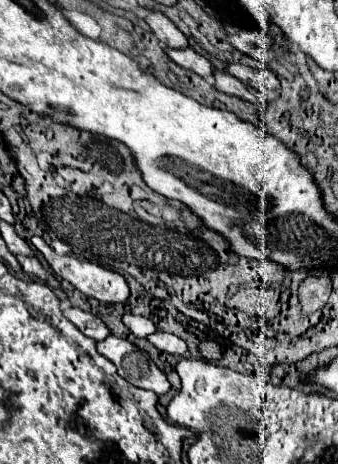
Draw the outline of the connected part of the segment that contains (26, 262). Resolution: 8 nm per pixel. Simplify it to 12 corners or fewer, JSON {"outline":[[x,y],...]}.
{"outline":[[17,256],[25,274],[43,282],[49,270],[37,258]]}

